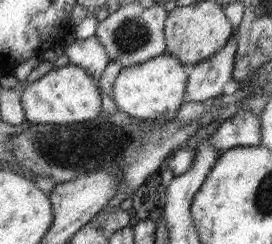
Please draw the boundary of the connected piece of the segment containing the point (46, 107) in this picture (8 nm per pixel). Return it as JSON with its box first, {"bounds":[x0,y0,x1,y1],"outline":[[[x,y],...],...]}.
{"bounds":[20,63,101,124],"outline":[[[69,63],[63,67],[51,69],[37,82],[25,83],[20,88],[21,102],[32,124],[74,124],[92,121],[101,114],[101,92],[97,90],[94,75],[84,68]]]}

